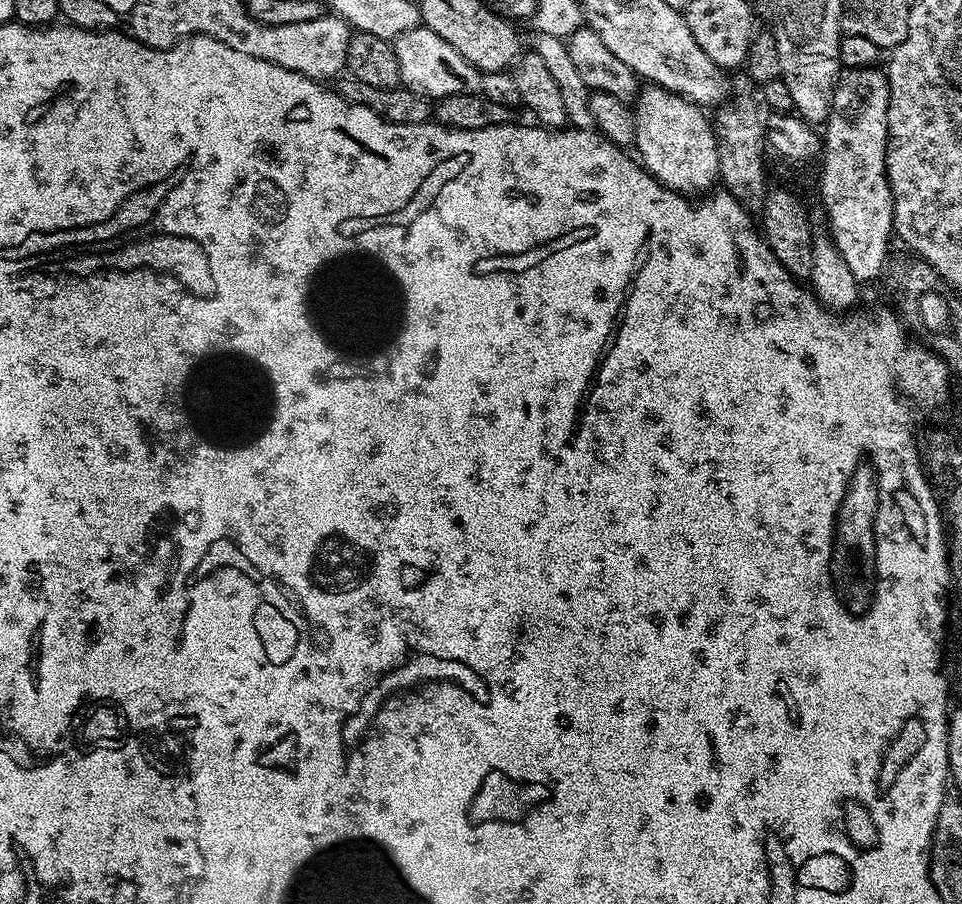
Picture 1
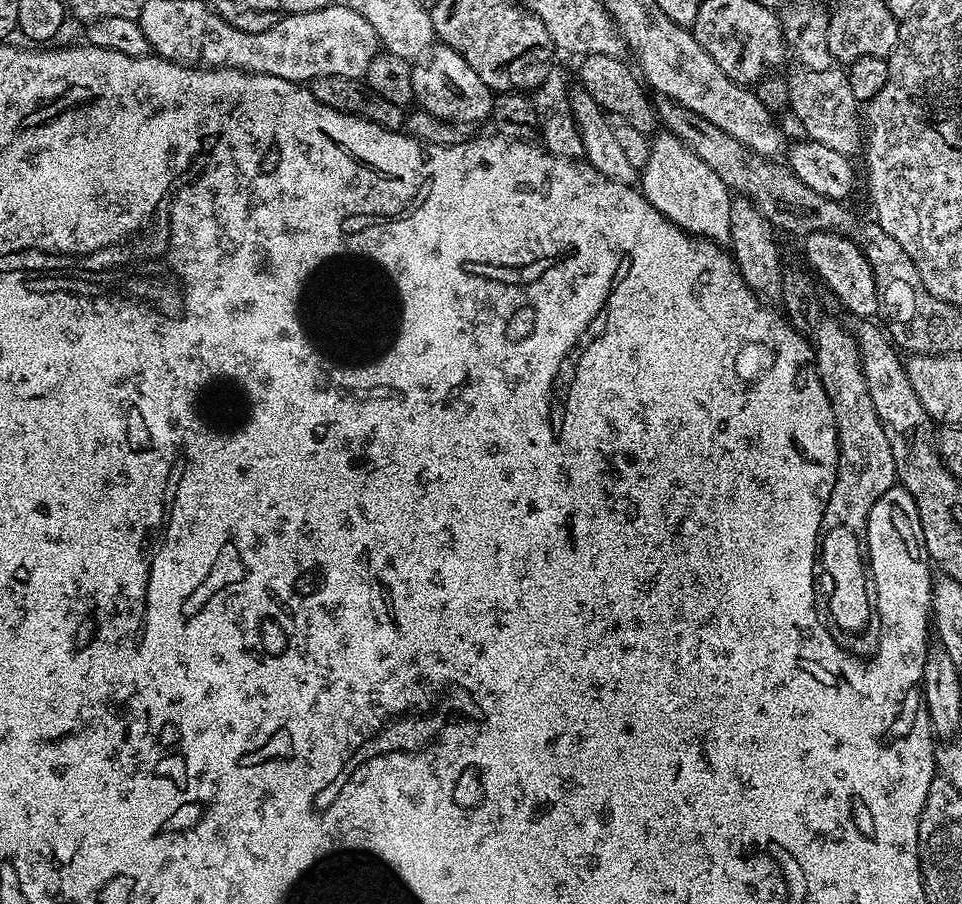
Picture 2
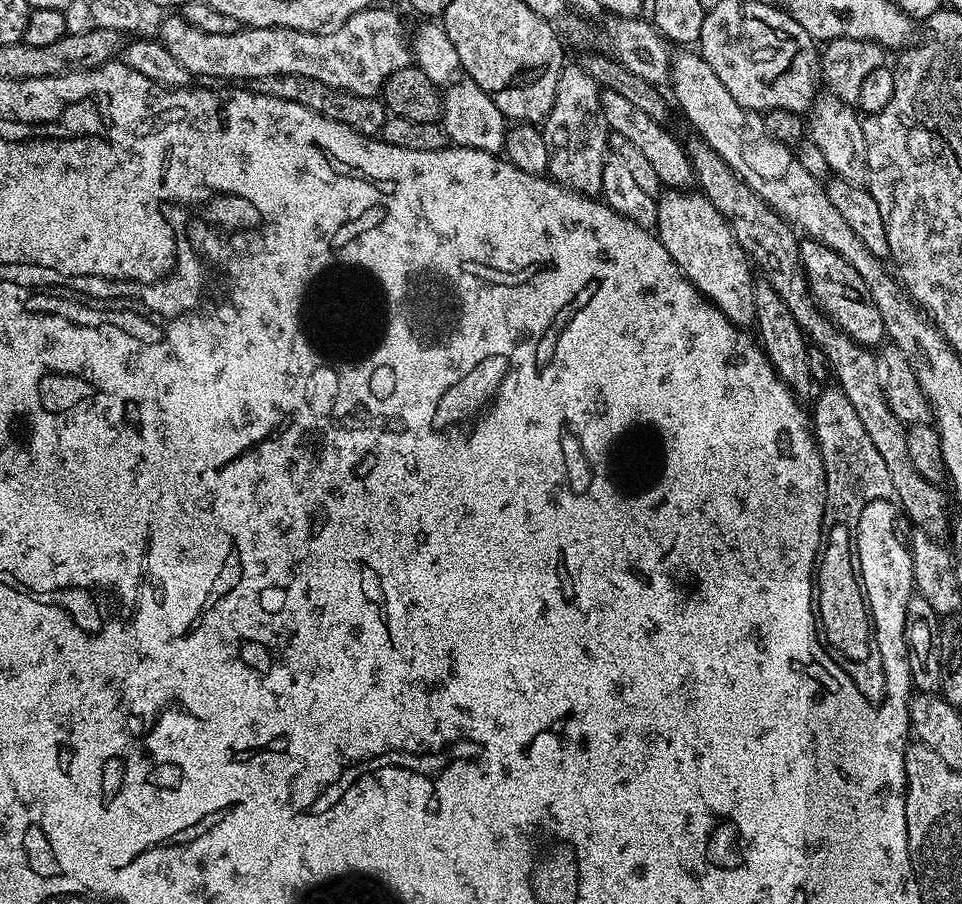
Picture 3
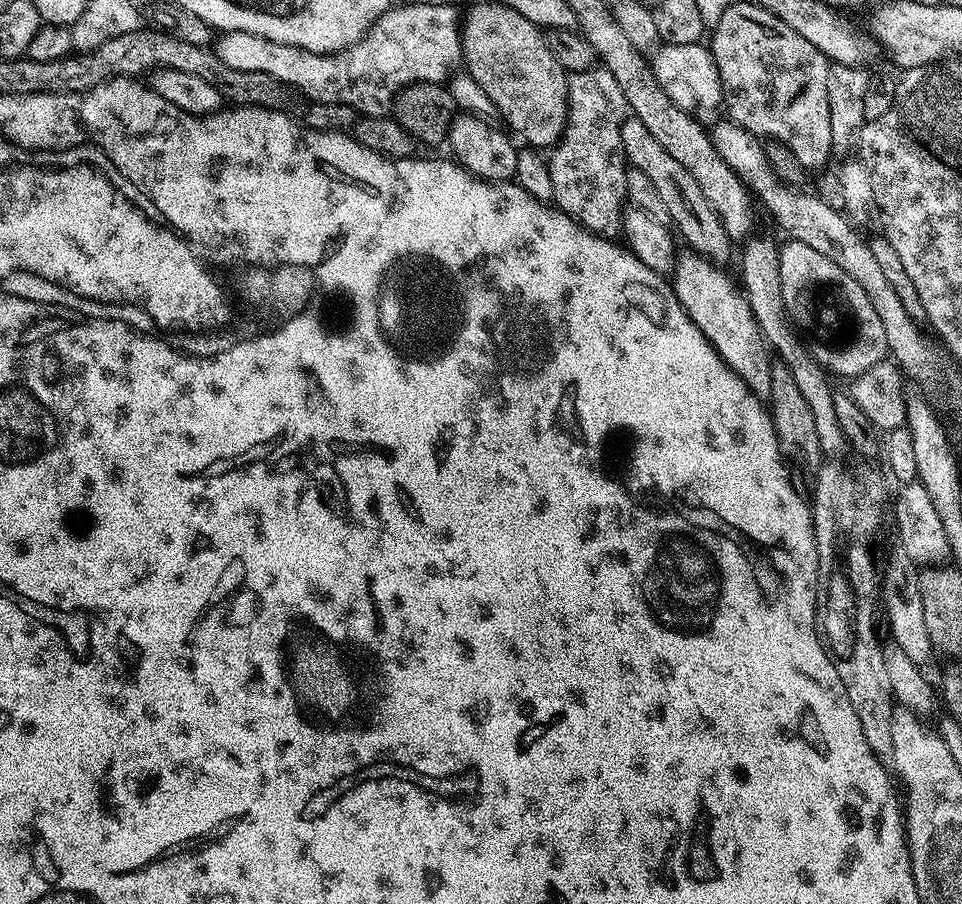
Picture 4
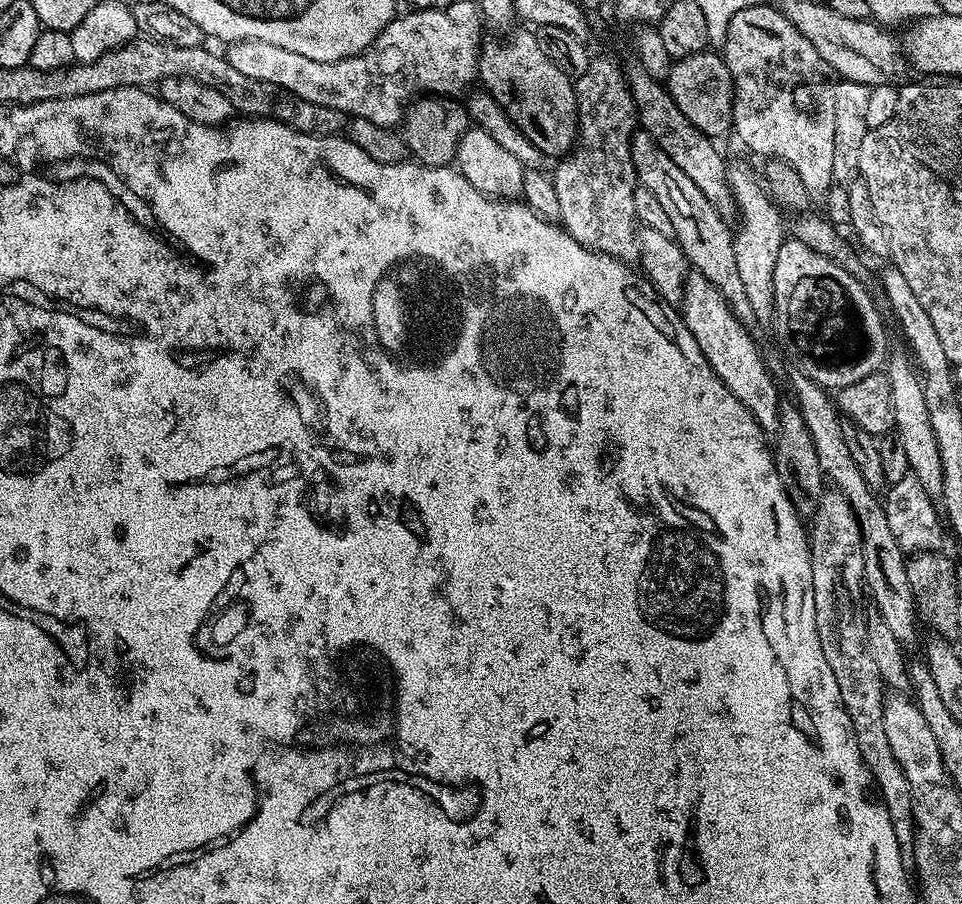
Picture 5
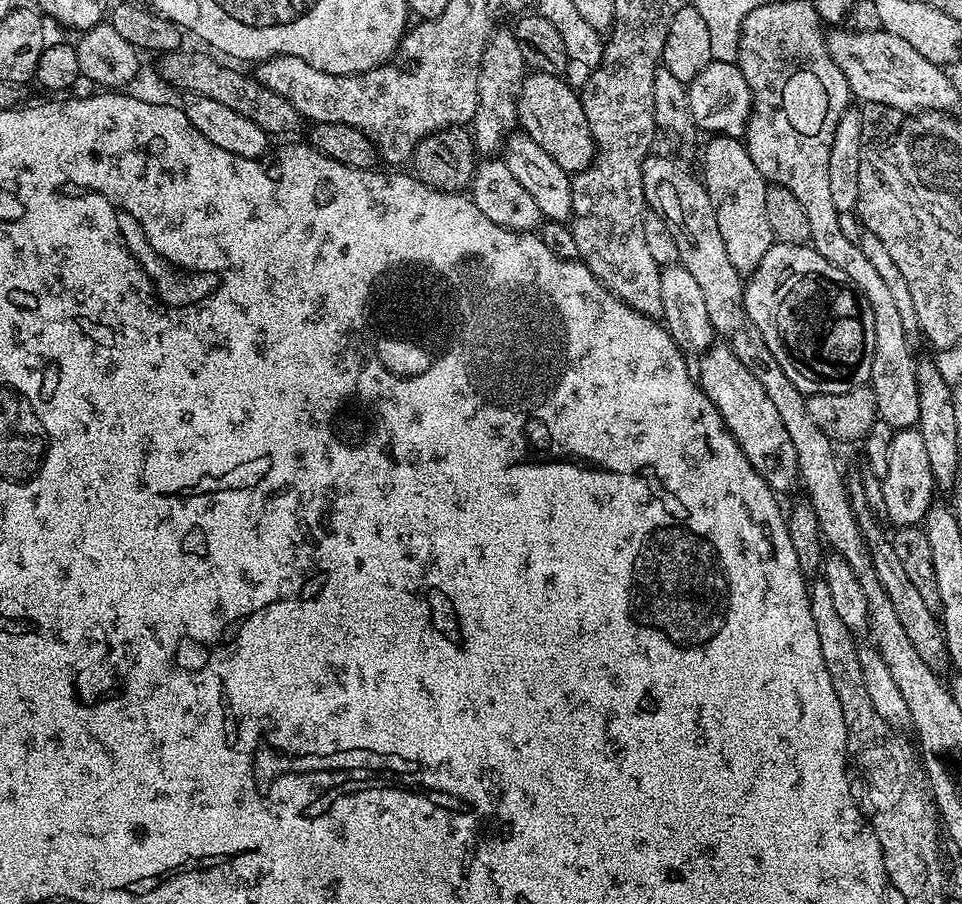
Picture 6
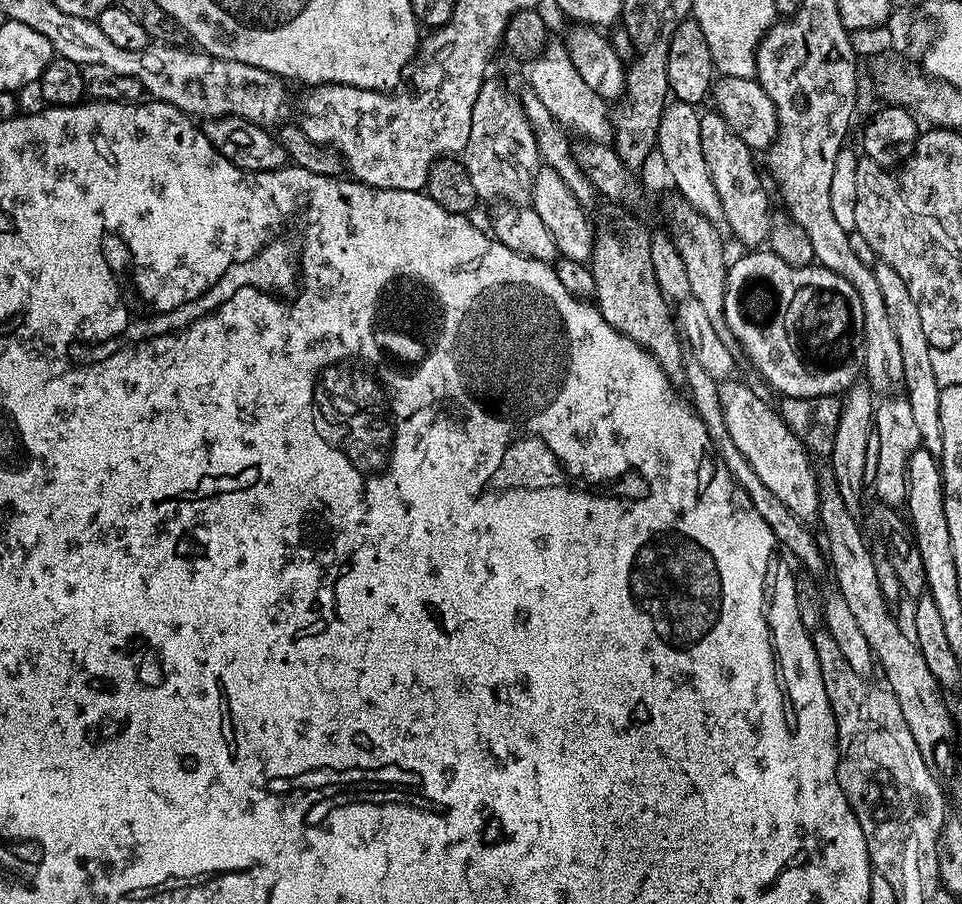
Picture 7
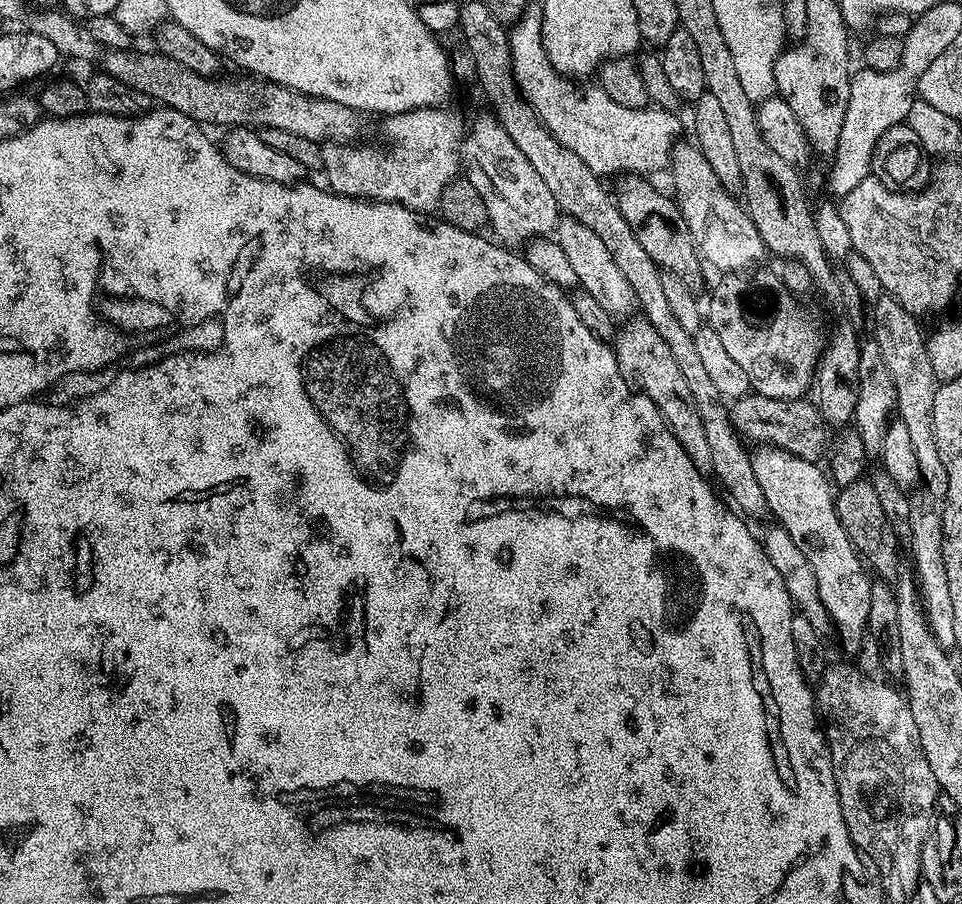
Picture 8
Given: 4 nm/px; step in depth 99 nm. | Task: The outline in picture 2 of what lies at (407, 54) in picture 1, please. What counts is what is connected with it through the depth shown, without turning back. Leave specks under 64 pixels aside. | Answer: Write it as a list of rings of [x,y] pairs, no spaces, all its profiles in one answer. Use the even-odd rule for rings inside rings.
[[[436,46],[412,69],[413,101],[425,108],[430,115],[443,120],[453,120],[455,124],[475,126],[492,115],[492,89],[478,78],[478,74],[453,48]]]

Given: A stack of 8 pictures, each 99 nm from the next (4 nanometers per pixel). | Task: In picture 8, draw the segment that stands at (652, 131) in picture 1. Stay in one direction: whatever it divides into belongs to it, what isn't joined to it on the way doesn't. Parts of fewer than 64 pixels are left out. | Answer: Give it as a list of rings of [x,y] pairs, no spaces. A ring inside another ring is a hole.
[[[771,446],[757,447],[752,452],[752,465],[768,503],[767,511],[770,516],[772,512],[773,518],[776,519],[773,521],[784,528],[790,538],[794,538],[798,550],[806,554],[806,562],[810,562],[814,569],[822,606],[826,606],[834,628],[840,631],[845,650],[858,651],[860,643],[869,631],[873,581],[868,578],[868,572],[864,569],[865,561],[850,542],[838,518],[833,481],[826,475],[824,468],[819,468],[819,463],[803,460],[786,450]]]

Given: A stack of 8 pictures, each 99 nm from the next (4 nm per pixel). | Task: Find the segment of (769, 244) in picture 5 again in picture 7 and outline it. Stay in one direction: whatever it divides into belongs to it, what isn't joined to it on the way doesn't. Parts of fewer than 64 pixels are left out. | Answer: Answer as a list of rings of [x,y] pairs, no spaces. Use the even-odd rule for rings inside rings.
[[[715,110],[706,111],[700,117],[700,129],[702,130],[702,155],[706,158],[706,170],[710,170],[710,178],[714,182],[714,190],[718,190],[718,202],[722,202],[723,223],[728,224],[733,234],[741,240],[744,246],[760,246],[768,239],[770,211],[768,212],[768,194],[764,190],[764,184],[756,173],[754,153],[751,148],[734,134],[734,130]]]

